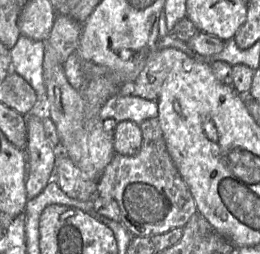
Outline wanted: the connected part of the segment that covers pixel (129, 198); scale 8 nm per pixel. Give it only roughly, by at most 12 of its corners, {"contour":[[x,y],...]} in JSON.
{"contour":[[158,117],[139,153],[116,153],[97,194],[132,237],[183,228],[198,210]]}

